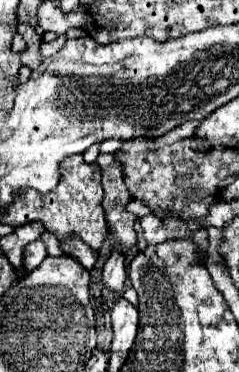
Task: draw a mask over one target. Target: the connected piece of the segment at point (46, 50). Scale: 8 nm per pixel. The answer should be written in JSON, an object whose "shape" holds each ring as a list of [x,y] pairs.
{"shape":[[[65,35],[57,37],[54,41],[47,43],[42,42],[40,44],[40,54],[42,54],[42,60],[46,60],[46,58],[50,58],[50,56],[54,56],[64,46],[67,38]]]}

